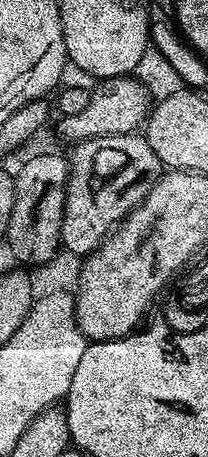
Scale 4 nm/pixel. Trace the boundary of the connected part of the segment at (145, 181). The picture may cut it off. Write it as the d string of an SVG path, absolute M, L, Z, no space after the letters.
M140 133L116 134L115 136L99 136L88 138L86 142L76 143L72 147L73 155L68 155L69 183L65 193L63 208L63 224L61 225L61 244L67 251L84 256L109 237L111 231L151 192L153 185L161 179L163 167L159 156L151 148L151 144Z

